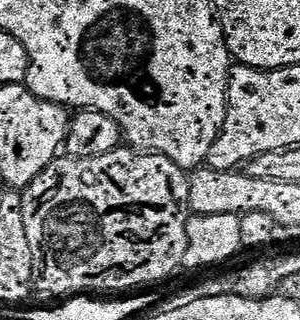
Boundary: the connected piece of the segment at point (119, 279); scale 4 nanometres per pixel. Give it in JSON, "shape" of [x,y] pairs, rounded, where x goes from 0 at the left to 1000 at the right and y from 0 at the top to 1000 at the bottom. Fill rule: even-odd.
{"shape":[[[400,466],[337,478],[337,491],[240,497],[200,491],[180,497],[133,547],[73,600],[77,663],[83,666],[83,728],[97,738],[97,766],[110,775],[117,819],[117,909],[160,922],[170,941],[210,941],[227,928],[263,928],[280,916],[423,916],[433,897],[490,903],[507,891],[540,888],[583,844],[610,834],[610,806],[623,775],[623,688],[630,681],[627,538],[587,516],[563,491],[513,478],[480,478],[460,466]]]}

